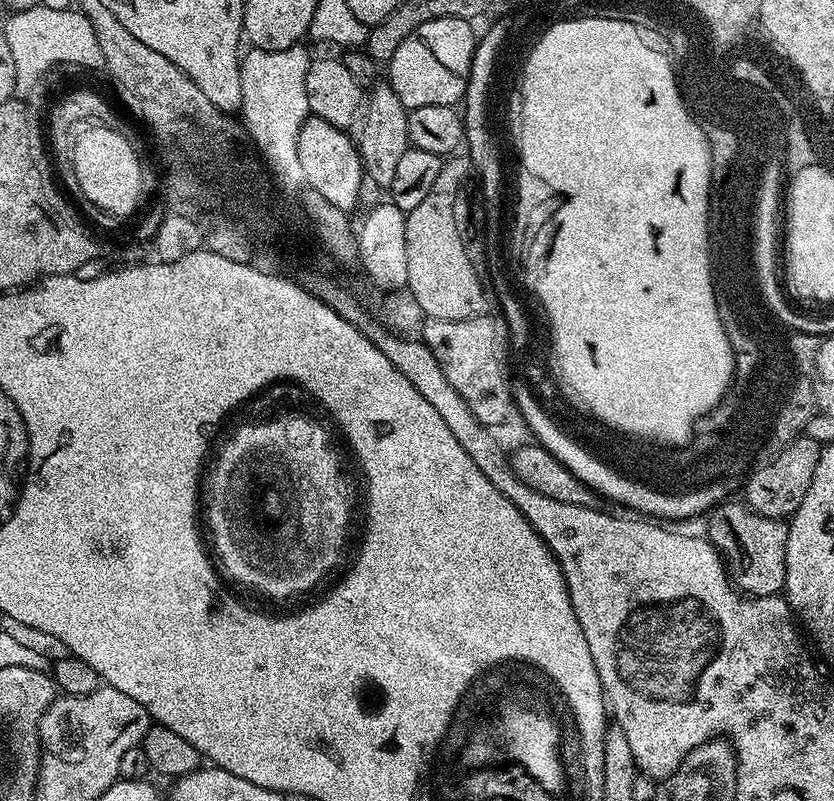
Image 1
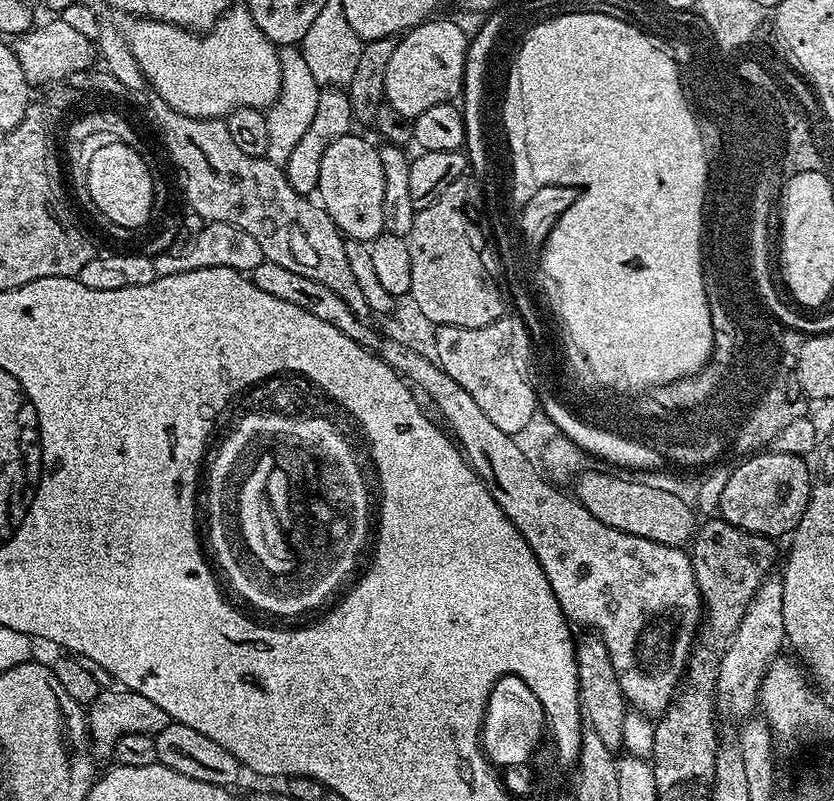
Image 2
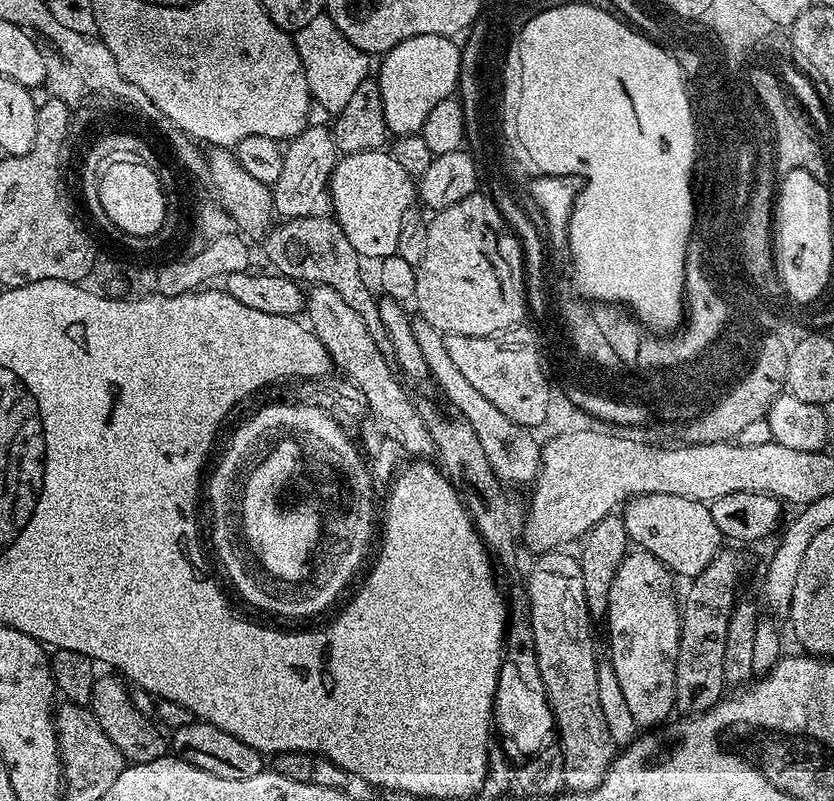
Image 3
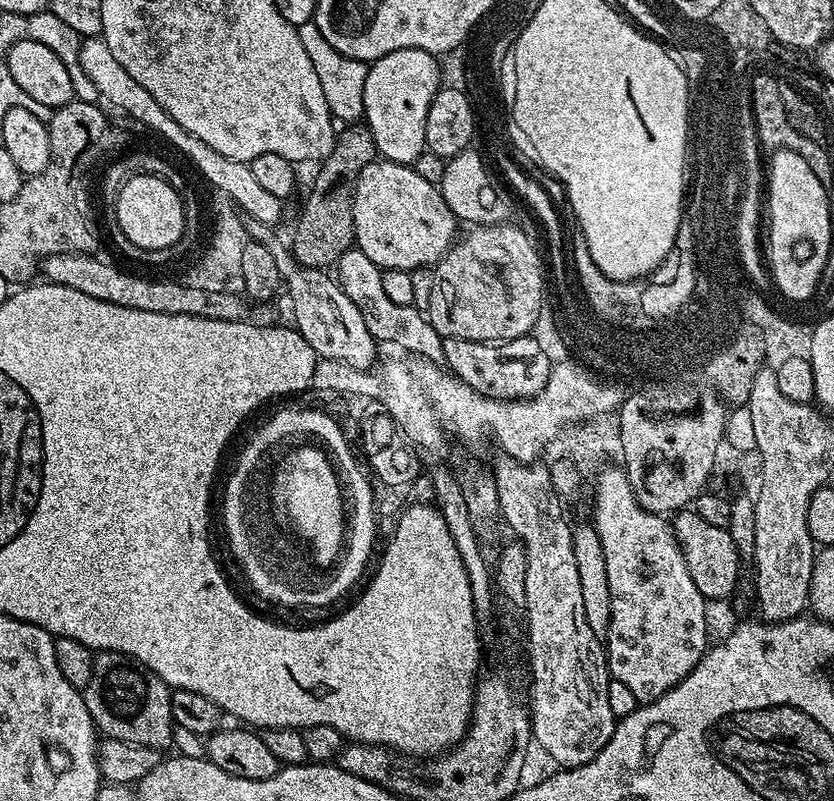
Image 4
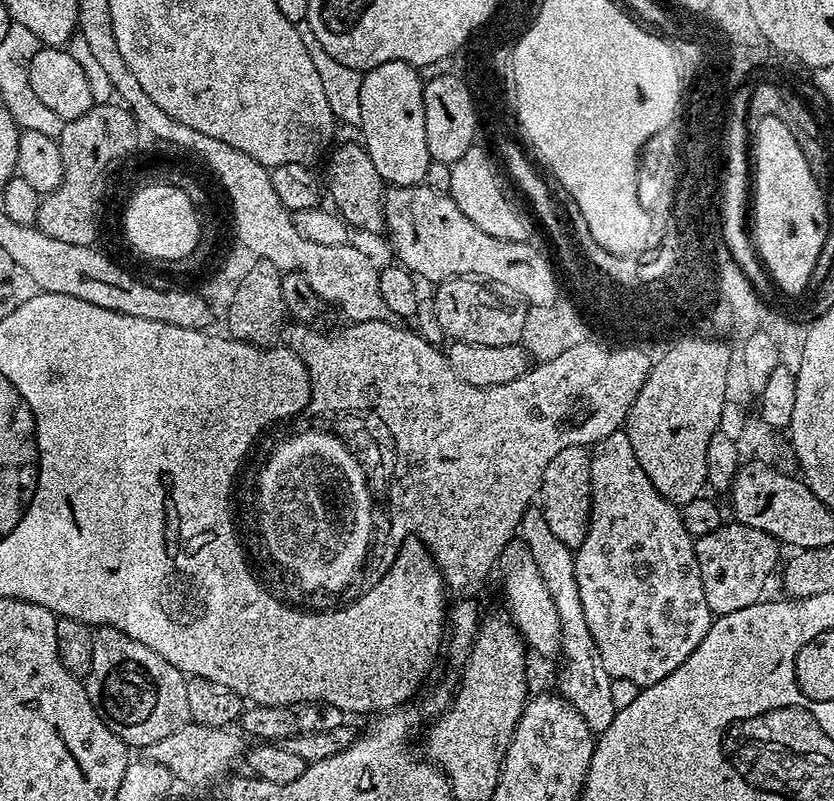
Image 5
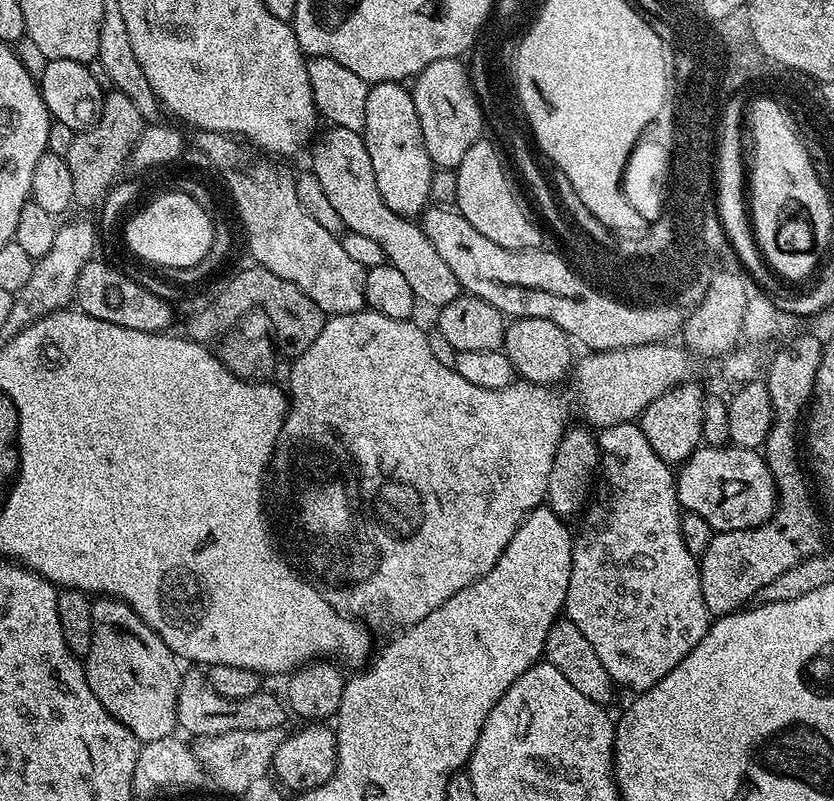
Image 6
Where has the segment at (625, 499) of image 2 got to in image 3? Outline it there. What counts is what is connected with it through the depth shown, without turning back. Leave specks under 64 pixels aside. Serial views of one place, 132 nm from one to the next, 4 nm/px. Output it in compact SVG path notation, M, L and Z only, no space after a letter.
M678 494L634 496L622 508L624 534L637 549L654 554L677 577L695 578L722 551L722 537L714 526L711 507L703 500L678 498Z

